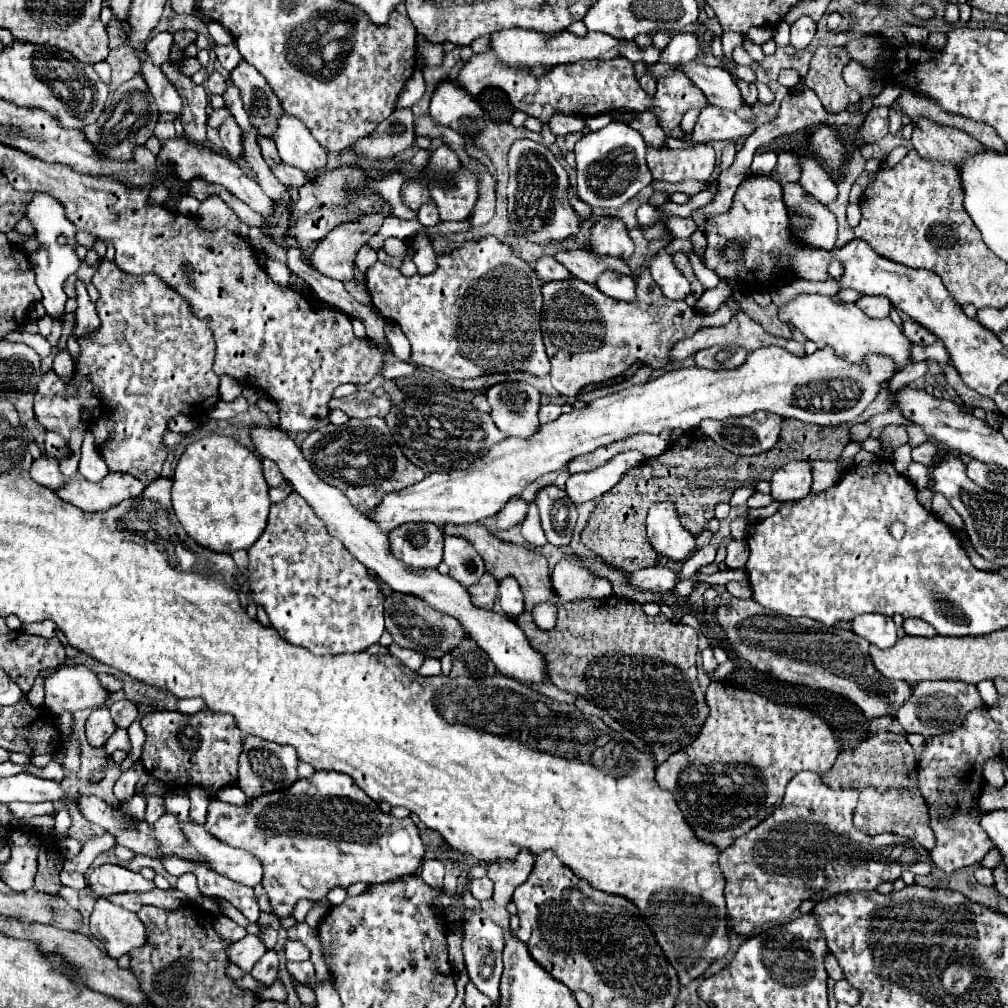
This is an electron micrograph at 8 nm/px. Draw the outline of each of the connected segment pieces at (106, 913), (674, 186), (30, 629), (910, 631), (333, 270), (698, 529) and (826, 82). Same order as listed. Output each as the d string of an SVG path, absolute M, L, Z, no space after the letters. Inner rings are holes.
M102 897L92 911L90 931L98 941L104 941L106 953L114 959L146 945L146 931L138 915L124 911Z
M688 179L688 181L682 181L682 183L662 183L662 181L654 181L652 187L656 193L666 193L666 195L672 195L672 193L686 193L688 197L708 189L708 185L712 185L714 179L702 183L702 181L696 181L696 179Z
M40 621L40 623L32 623L32 625L22 625L22 631L26 631L26 633L34 633L34 635L40 635L40 637L44 637L44 639L50 639L50 637L56 637L58 627L56 627L54 623Z
M906 619L902 627L904 627L906 635L918 635L918 637L932 637L932 635L936 635L934 627L928 625L922 619Z
M390 203L382 207L380 213L372 213L372 215L366 215L358 221L350 221L350 223L344 223L344 225L338 225L334 231L330 231L330 235L326 239L322 239L318 243L318 247L314 249L312 257L310 257L310 267L316 269L318 273L330 277L330 279L338 279L338 281L348 281L348 279L354 279L354 259L356 259L356 253L358 249L380 229L382 221L392 215L392 207Z
M678 495L672 503L678 505L678 516L683 527L692 531L694 535L700 535L706 531L708 521L714 517L714 499L710 495Z
M818 47L810 61L808 75L804 77L804 85L820 97L828 113L846 111L860 101L858 91L846 87L842 79L846 63L850 63L850 55L844 47Z

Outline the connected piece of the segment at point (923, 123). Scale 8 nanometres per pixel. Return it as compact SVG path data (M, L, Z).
M920 117L914 121L914 133L910 141L924 159L950 161L956 167L970 151L976 151L982 147L978 139L970 137L962 129L938 125L926 117Z

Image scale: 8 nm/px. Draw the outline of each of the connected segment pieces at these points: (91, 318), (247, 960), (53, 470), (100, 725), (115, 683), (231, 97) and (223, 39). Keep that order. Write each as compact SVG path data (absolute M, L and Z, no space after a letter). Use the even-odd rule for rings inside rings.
M82 281L76 283L76 291L78 291L78 309L76 309L76 327L74 327L74 337L86 337L92 335L98 327L100 327L100 317L96 313L94 303L90 301L88 293L86 293L86 285Z
M246 935L244 939L240 939L238 943L232 943L228 947L226 957L230 959L230 963L238 965L244 973L250 973L254 963L264 955L264 945L256 935Z
M42 453L38 459L34 459L32 469L30 469L30 477L36 483L40 483L52 491L60 489L64 485L64 475L60 471L60 459L48 457L46 453Z
M98 707L90 713L86 721L86 739L92 747L102 747L110 735L114 733L116 723L110 717L110 711L106 707Z
M98 673L98 679L100 679L100 683L110 691L110 693L116 693L116 691L120 691L122 689L122 679L118 679L118 677L114 677L114 675L108 675L108 673Z
M227 78L226 83L227 89L222 95L225 100L225 105L231 111L242 131L246 132L246 127L251 127L251 123L244 109L239 91L230 78Z
M216 21L210 22L211 23L208 24L208 31L216 44L227 45L233 41L230 31Z

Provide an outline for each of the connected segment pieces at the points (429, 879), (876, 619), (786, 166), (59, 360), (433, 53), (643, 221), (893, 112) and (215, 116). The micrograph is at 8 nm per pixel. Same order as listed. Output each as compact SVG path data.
M424 859L419 876L431 887L442 887L444 879L444 865L434 859Z
M880 613L858 615L852 621L852 631L880 649L892 647L896 643L896 625L892 617L886 617Z
M780 153L770 177L778 179L780 183L792 183L792 181L798 181L798 175L800 175L800 167L796 163L796 155L794 153Z
M60 351L60 353L56 355L56 359L54 359L54 373L56 373L62 381L66 381L66 383L72 379L72 375L74 375L74 363L72 363L68 351Z
M420 35L417 37L417 51L424 61L424 65L420 69L425 66L439 66L444 61L444 49L442 49L442 46L435 45L420 37Z
M650 203L640 205L640 209L638 209L638 223L640 223L642 227L654 225L654 223L658 223L658 221L660 221L660 219L658 219L658 211L654 209L654 205L650 205Z
M896 101L890 105L890 133L898 133L902 129L902 111L896 105Z
M226 107L214 109L214 111L210 111L210 115L208 115L208 125L210 125L212 129L218 129L218 127L222 125L222 121L224 121L228 115L230 115L230 111L228 111Z

